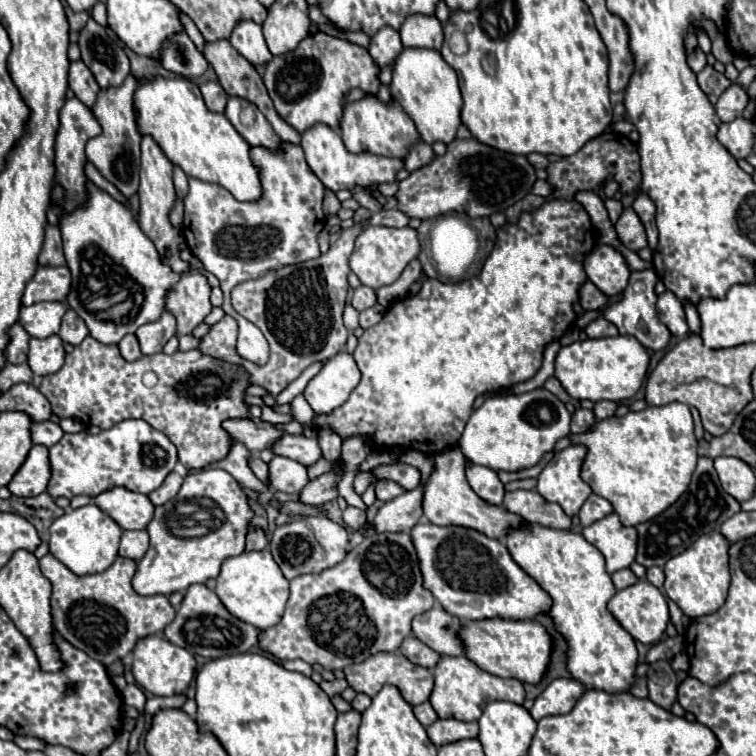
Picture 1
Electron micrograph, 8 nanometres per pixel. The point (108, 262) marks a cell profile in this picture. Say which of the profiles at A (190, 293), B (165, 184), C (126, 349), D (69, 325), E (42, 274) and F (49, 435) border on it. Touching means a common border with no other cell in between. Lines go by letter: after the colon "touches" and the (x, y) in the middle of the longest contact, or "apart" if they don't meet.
A: touches (169, 291)
B: touches (154, 245)
C: touches (125, 335)
D: touches (81, 318)
E: touches (70, 281)
F: apart

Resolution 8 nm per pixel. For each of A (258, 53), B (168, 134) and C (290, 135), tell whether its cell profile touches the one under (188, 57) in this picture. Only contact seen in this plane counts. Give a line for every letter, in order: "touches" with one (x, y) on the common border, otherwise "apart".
A: apart
B: touches (185, 77)
C: touches (205, 58)

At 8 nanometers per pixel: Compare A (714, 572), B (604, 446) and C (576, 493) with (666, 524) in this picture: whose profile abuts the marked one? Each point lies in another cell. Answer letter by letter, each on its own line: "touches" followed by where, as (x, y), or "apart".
A: touches (690, 546)
B: touches (676, 500)
C: apart

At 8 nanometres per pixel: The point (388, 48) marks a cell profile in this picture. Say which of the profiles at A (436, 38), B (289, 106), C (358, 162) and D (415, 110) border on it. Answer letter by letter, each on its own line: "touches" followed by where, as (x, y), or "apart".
A: touches (400, 38)
B: touches (373, 58)
C: apart
D: touches (397, 56)

